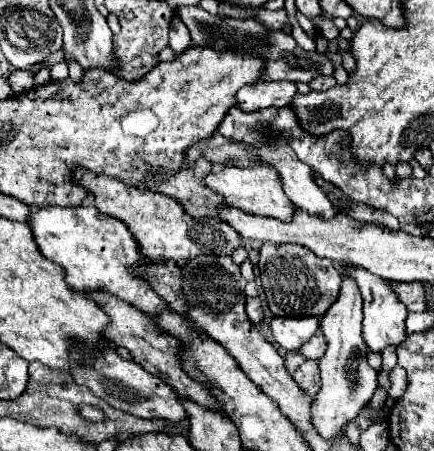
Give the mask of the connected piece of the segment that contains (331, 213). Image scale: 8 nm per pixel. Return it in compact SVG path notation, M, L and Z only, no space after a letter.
M287 143L255 147L255 153L269 161L283 179L283 189L287 197L299 207L305 209L309 215L331 219L337 217L337 209L327 201L327 195L319 189L319 185L311 177L311 169L301 163L295 153L291 153Z

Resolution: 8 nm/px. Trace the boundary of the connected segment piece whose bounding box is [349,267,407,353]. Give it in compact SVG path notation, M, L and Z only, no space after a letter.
M351 267L349 273L351 277L355 277L361 297L363 297L363 315L365 315L363 317L363 339L369 351L383 353L389 345L399 347L407 337L407 331L405 331L407 309L389 289L389 281L383 281L381 277L375 277L373 273L367 273L367 269L359 269L359 267Z

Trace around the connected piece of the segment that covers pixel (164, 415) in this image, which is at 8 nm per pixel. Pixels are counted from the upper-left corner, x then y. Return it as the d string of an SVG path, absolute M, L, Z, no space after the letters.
M107 349L107 353L103 353L103 361L95 361L95 365L83 365L83 369L75 367L71 375L75 377L75 381L79 381L79 385L87 385L93 395L107 401L115 409L143 419L163 419L169 423L181 423L183 419L187 419L187 411L171 385L167 385L159 375L143 369L139 363L125 361L113 349Z

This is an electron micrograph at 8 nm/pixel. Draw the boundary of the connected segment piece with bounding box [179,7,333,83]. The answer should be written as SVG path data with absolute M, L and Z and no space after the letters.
M181 7L179 9L181 21L187 25L193 45L197 47L211 47L215 51L239 51L245 55L255 55L265 61L263 77L267 81L301 81L309 83L313 77L319 73L333 73L333 63L321 55L321 53L309 53L303 51L295 39L281 29L269 29L257 19L233 19L233 17L221 17L221 15L211 15L203 11L201 7Z

